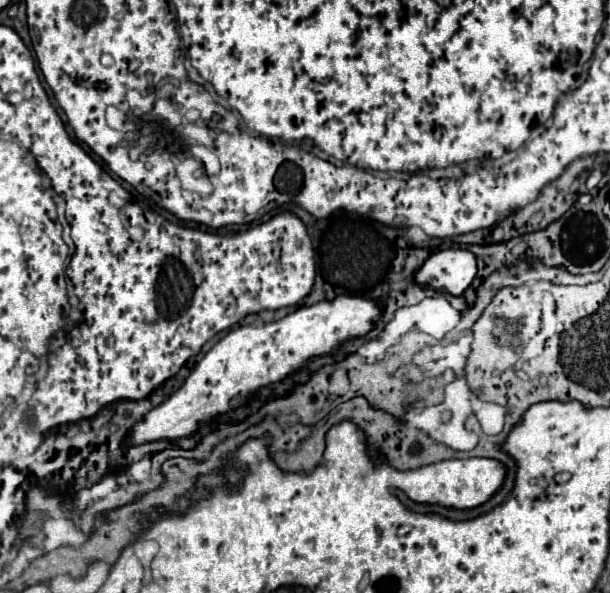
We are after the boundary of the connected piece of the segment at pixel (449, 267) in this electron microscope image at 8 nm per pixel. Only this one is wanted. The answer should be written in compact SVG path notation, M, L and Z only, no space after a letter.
M445 249L433 253L415 273L419 287L463 297L477 277L477 257L468 249Z

